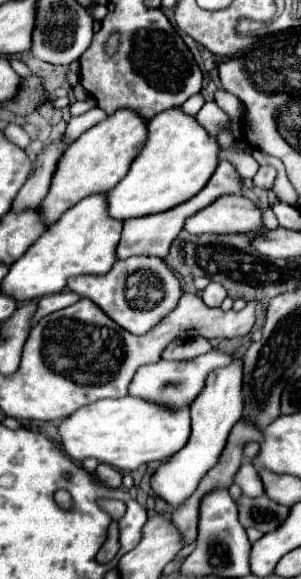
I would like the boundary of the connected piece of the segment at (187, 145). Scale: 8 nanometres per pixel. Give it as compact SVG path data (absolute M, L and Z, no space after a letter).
M180 108L166 110L148 120L148 138L132 160L128 174L106 194L108 216L116 220L142 218L172 210L186 202L204 188L218 162L218 142L206 134L192 116L186 116Z

